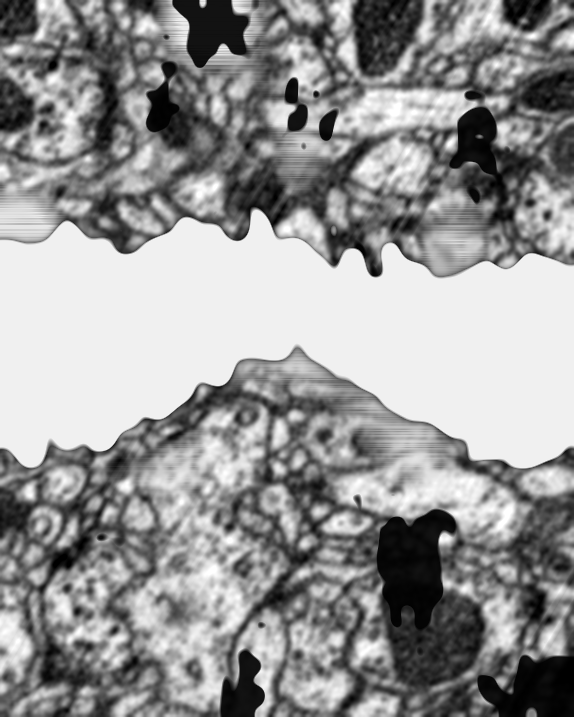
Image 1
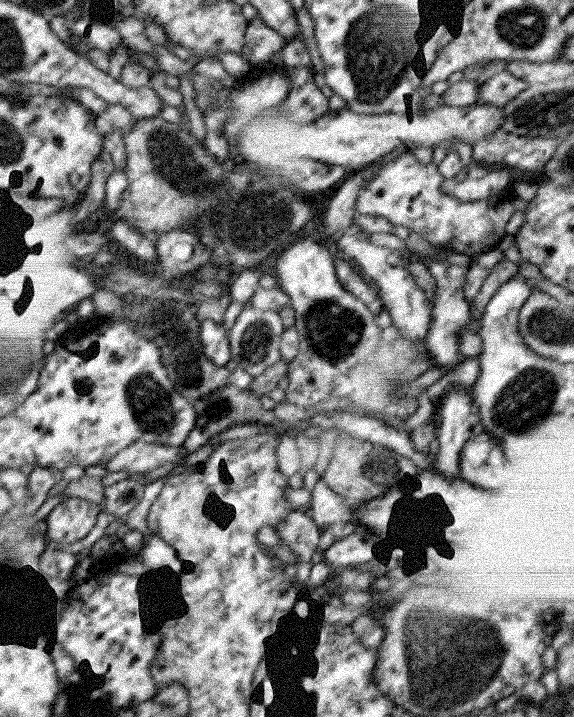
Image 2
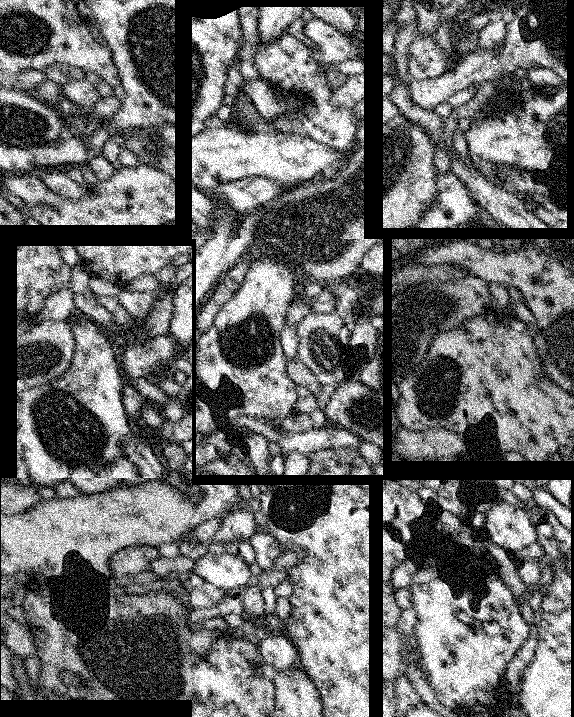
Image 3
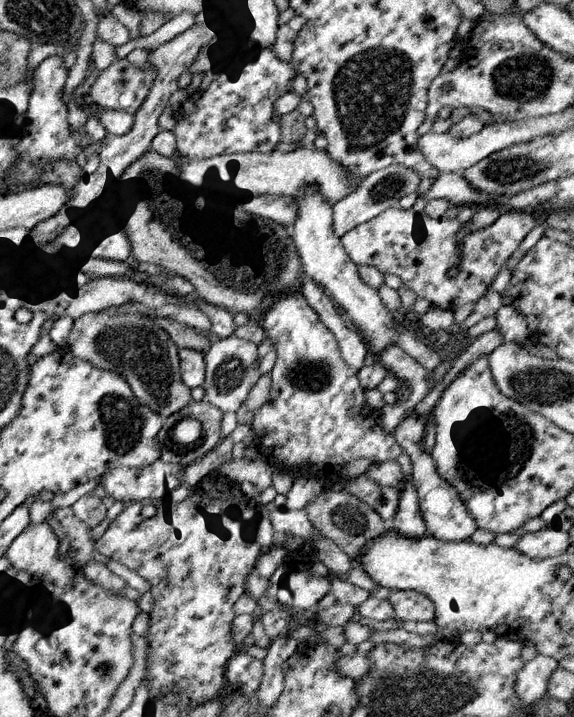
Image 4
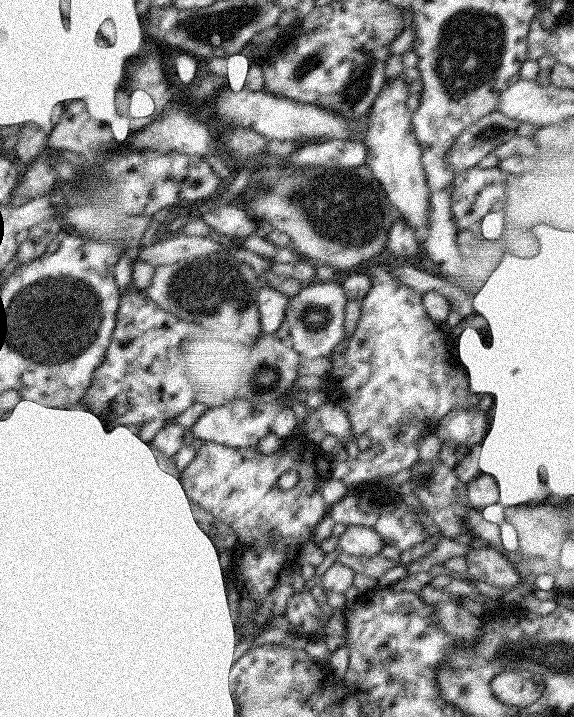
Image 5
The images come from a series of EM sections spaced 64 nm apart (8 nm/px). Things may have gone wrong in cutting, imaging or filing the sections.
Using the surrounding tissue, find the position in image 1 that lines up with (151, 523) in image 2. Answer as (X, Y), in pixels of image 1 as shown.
(141, 490)

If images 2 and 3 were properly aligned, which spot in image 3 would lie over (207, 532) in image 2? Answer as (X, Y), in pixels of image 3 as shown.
(364, 547)

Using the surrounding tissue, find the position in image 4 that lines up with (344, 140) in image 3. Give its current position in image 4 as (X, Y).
(190, 156)

